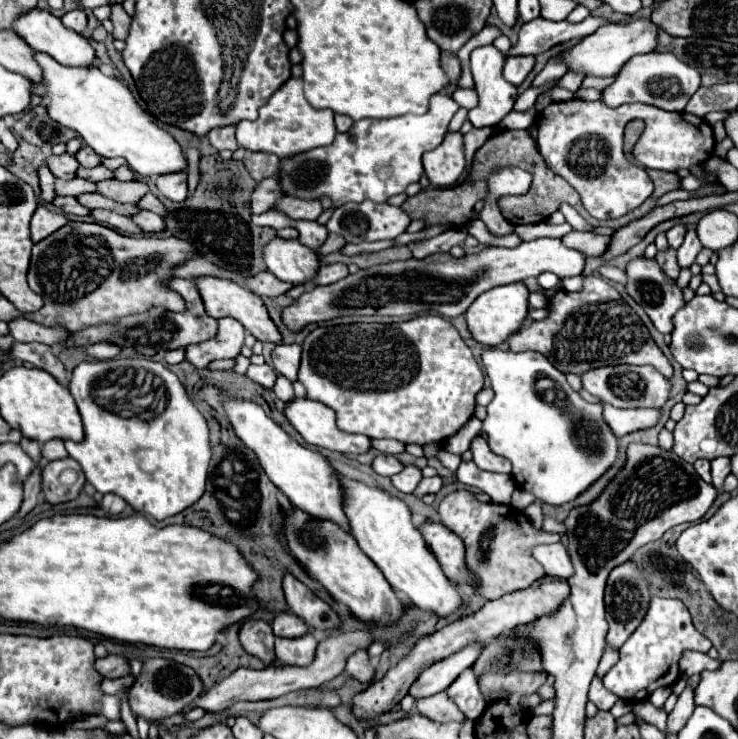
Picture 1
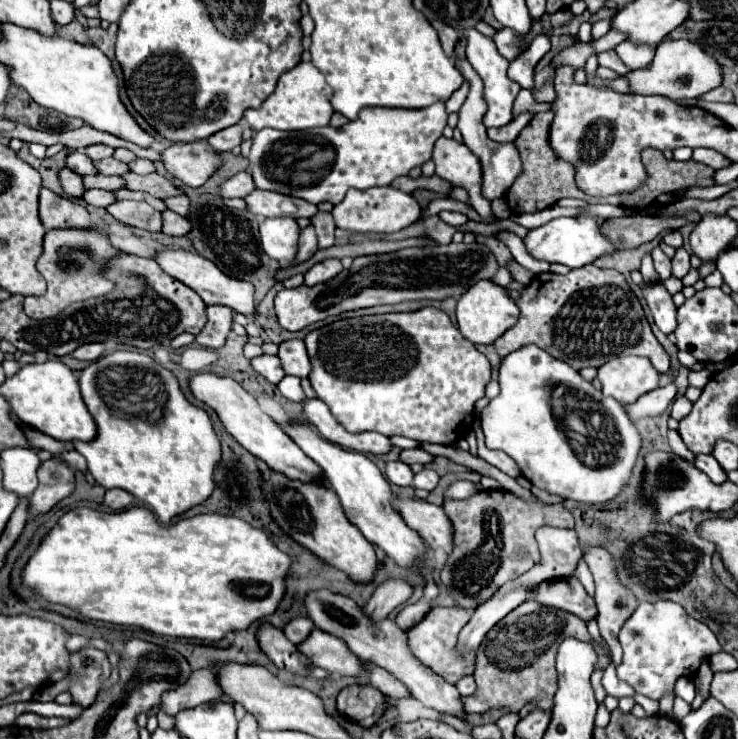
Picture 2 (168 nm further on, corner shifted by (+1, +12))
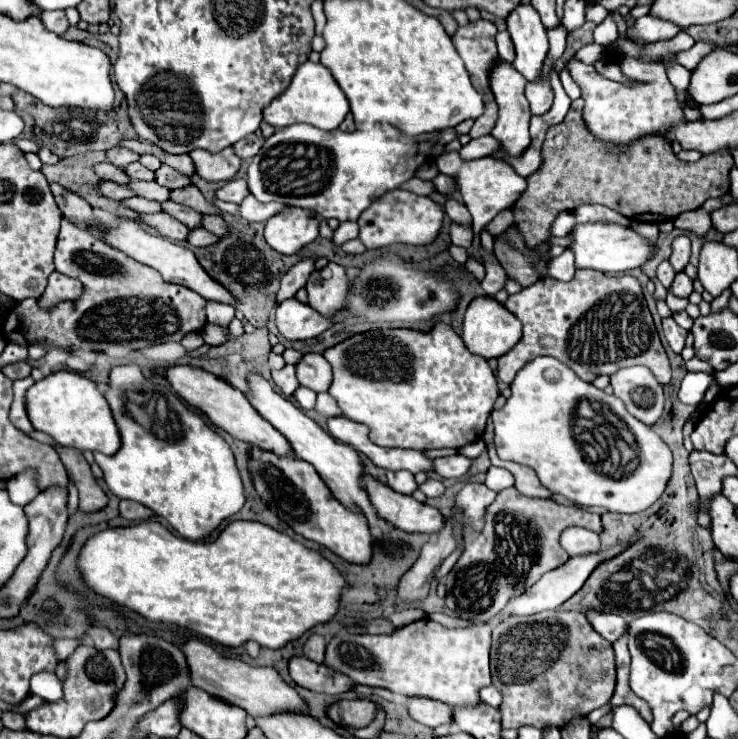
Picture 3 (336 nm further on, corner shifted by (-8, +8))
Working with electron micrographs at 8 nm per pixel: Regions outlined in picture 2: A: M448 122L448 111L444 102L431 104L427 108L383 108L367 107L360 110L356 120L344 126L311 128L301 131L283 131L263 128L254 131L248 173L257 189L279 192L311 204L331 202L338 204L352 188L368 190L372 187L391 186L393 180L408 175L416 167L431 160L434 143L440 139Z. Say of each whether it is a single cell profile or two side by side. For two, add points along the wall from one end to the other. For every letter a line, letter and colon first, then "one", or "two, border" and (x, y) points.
A: one

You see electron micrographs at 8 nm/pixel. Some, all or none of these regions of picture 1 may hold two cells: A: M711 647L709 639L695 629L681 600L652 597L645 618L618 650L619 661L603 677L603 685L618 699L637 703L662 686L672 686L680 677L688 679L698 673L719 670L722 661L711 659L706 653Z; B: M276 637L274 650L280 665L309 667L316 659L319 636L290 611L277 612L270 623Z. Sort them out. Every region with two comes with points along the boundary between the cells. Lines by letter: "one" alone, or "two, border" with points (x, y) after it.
A: two, border (705, 653), (687, 650), (679, 661), (681, 676)
B: two, border (311, 630), (296, 638), (276, 637)

